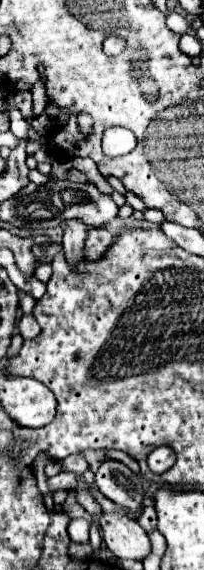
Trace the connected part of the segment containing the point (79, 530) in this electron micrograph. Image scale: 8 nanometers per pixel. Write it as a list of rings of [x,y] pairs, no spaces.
[[[72,519],[68,525],[70,539],[74,543],[88,543],[88,529],[90,529],[90,523],[86,519]]]

